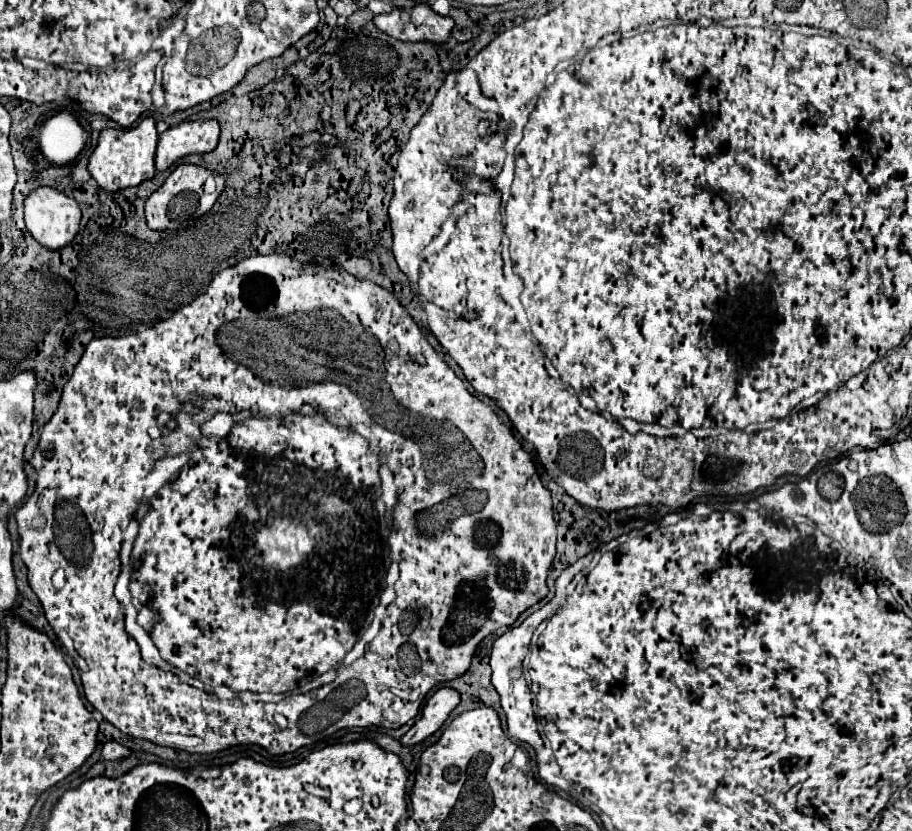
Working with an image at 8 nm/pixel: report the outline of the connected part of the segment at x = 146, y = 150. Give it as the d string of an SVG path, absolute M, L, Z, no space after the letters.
M147 116L133 128L103 128L99 134L99 144L89 158L89 172L97 184L107 190L123 190L129 186L139 186L143 180L155 174L155 148L157 148L157 128L155 118Z

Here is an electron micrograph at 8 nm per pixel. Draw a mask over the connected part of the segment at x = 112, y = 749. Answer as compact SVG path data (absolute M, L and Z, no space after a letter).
M105 742L101 756L103 756L103 760L119 760L119 758L129 756L129 750L125 746L121 746L119 742Z

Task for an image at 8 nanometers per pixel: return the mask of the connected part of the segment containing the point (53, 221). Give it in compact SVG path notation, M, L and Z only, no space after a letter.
M41 186L33 192L29 192L29 196L25 198L25 224L27 224L27 230L31 232L31 236L37 242L41 242L49 250L57 250L57 248L67 246L75 238L75 234L79 230L79 222L81 222L79 204L73 198L65 196L63 192L59 192L55 188Z

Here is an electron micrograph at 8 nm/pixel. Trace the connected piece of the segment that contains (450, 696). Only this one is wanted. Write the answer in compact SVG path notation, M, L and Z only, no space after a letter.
M449 686L439 688L425 704L423 716L411 726L411 730L401 738L401 742L405 746L423 742L427 736L431 736L443 726L443 722L459 706L459 702L461 702L461 694L455 688L449 688Z

